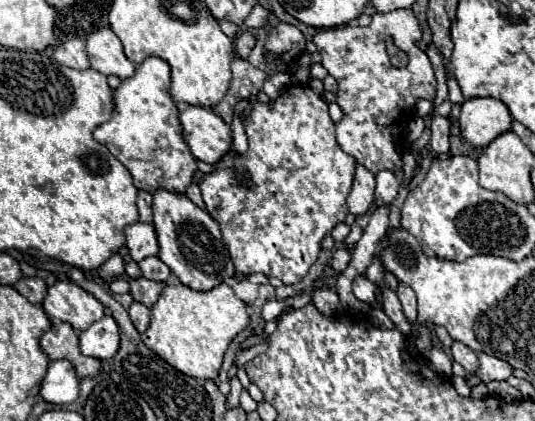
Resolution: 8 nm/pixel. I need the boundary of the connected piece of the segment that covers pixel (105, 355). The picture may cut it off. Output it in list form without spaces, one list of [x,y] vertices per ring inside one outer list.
[[[111,315],[95,321],[89,329],[79,333],[79,347],[83,355],[95,359],[111,359],[119,351],[119,327]]]

